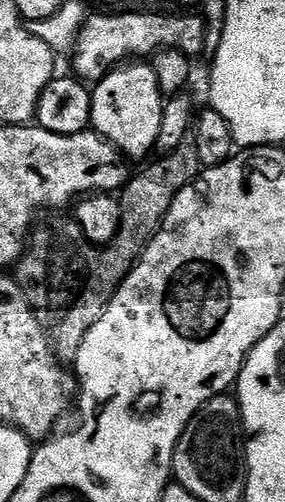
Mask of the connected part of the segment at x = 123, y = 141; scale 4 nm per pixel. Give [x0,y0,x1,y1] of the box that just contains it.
[91,60,166,159]

